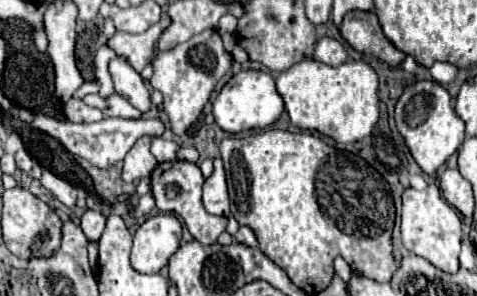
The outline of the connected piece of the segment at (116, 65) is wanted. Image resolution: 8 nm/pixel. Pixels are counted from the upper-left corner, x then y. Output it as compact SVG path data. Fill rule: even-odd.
M122 57L110 61L110 73L118 95L128 99L142 113L148 113L152 109L152 99L142 77Z

